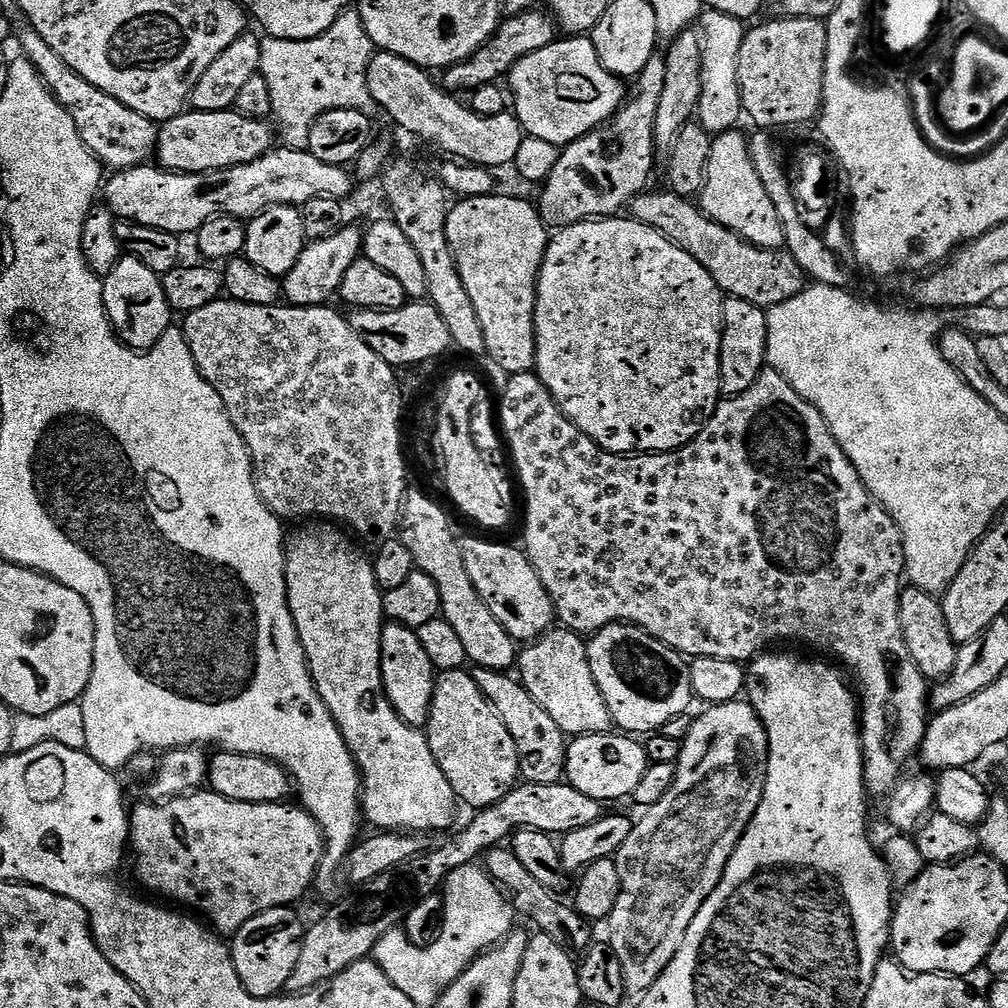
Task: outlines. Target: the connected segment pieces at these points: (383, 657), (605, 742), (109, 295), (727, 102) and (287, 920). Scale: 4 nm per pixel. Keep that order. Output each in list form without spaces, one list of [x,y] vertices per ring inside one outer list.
[[[391,622],[385,623],[380,639],[380,673],[386,698],[390,698],[390,706],[394,706],[394,710],[410,727],[423,729],[430,718],[438,673],[430,662],[430,657],[426,655],[426,650],[422,650],[422,642],[418,642],[416,629]]]
[[[628,734],[575,737],[569,743],[564,767],[567,783],[601,802],[631,797],[635,787],[645,783],[644,775],[650,763],[647,750],[636,740],[639,739]]]
[[[131,254],[121,255],[118,266],[114,266],[110,275],[103,277],[104,309],[108,320],[123,344],[130,348],[153,348],[162,338],[162,334],[173,327],[174,313],[166,302],[166,290],[162,290],[160,277],[154,270],[150,270],[150,266]]]
[[[707,9],[700,19],[700,30],[703,43],[703,64],[702,64],[702,94],[700,95],[699,106],[697,108],[698,122],[707,132],[713,136],[723,132],[729,132],[737,127],[736,122],[743,117],[741,106],[741,92],[738,86],[738,54],[741,53],[742,42],[746,26],[743,21],[736,16],[722,14],[721,11]]]
[[[289,906],[260,912],[231,937],[234,970],[244,989],[254,998],[270,1000],[273,996],[281,995],[288,987],[290,974],[294,974],[294,966],[298,966],[298,954],[302,950],[306,931],[305,921],[300,921],[296,910]]]

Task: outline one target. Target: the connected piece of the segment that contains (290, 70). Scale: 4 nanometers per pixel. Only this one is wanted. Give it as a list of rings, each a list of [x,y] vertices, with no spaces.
[[[345,10],[340,17],[318,38],[309,40],[279,40],[273,36],[260,41],[260,70],[266,78],[270,90],[270,102],[278,132],[284,135],[283,147],[304,150],[308,147],[310,126],[322,115],[335,108],[353,108],[359,112],[368,112],[372,104],[372,95],[368,89],[368,67],[374,55],[374,45],[359,11]]]

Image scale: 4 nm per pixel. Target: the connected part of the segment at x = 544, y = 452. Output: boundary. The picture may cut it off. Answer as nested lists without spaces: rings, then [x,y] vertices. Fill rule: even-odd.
[[[765,370],[761,372],[760,377],[754,382],[754,386],[750,386],[750,390],[746,390],[737,396],[730,396],[721,399],[716,406],[716,413],[704,423],[704,428],[696,435],[688,444],[684,444],[680,448],[674,449],[672,452],[653,452],[651,454],[621,454],[611,452],[602,446],[598,446],[598,442],[594,442],[594,438],[590,438],[586,434],[582,434],[582,430],[578,430],[578,426],[574,426],[574,422],[570,422],[570,418],[566,418],[566,414],[562,414],[562,410],[554,402],[554,398],[550,394],[550,390],[546,390],[546,386],[536,375],[535,371],[523,372],[522,374],[514,374],[505,379],[504,393],[500,396],[500,424],[504,427],[504,436],[508,439],[508,448],[512,451],[512,460],[516,463],[516,472],[520,475],[520,484],[518,480],[518,488],[524,491],[524,544],[522,543],[522,551],[528,556],[528,561],[534,566],[534,570],[538,570],[538,578],[542,578],[542,586],[546,586],[546,590],[552,599],[552,605],[556,607],[556,620],[569,632],[578,632],[581,634],[591,634],[602,630],[611,624],[638,624],[646,629],[651,636],[658,638],[662,642],[666,642],[666,646],[670,646],[674,651],[680,653],[685,658],[695,658],[705,656],[706,658],[726,658],[727,660],[739,660],[741,662],[751,662],[761,655],[771,644],[776,644],[779,640],[793,640],[796,644],[805,644],[808,648],[813,648],[816,652],[825,652],[833,661],[841,660],[846,667],[852,671],[854,679],[860,683],[860,692],[858,688],[858,723],[860,726],[860,749],[864,755],[864,787],[873,797],[888,796],[888,820],[893,824],[895,831],[900,834],[908,834],[913,831],[933,811],[936,802],[936,782],[931,775],[928,776],[908,776],[905,780],[900,780],[896,784],[896,779],[900,776],[900,771],[904,768],[904,763],[908,759],[915,757],[920,751],[920,743],[924,737],[924,732],[928,728],[930,716],[930,684],[925,680],[924,676],[918,670],[918,666],[910,658],[910,650],[906,650],[906,642],[902,638],[902,622],[898,622],[898,602],[900,601],[900,593],[902,591],[902,581],[905,579],[904,570],[904,543],[902,542],[902,534],[898,530],[898,526],[894,522],[894,518],[890,518],[890,514],[878,503],[870,494],[870,490],[866,490],[866,486],[862,482],[862,478],[858,474],[858,470],[854,470],[854,466],[850,462],[850,458],[846,458],[846,454],[842,450],[842,446],[838,446],[838,442],[834,438],[834,434],[830,430],[830,426],[826,426],[826,422],[822,418],[822,414],[818,414],[818,410],[814,410],[814,406],[810,406],[810,402],[806,402],[806,398],[802,398],[802,394],[798,394],[798,390],[794,390],[794,386],[790,386],[790,382],[786,382],[786,378],[782,378],[782,374]]]

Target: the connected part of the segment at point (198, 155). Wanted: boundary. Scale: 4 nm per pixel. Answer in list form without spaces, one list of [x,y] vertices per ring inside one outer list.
[[[185,110],[173,120],[163,121],[159,125],[158,164],[170,172],[217,172],[223,168],[242,166],[273,151],[272,132],[274,136],[273,125],[267,119],[244,116],[235,110]]]

